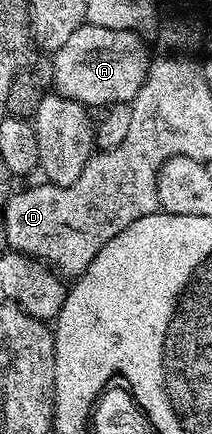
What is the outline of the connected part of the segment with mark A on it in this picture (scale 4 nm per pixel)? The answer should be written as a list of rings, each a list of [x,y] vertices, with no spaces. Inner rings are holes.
[[[84,23],[77,33],[69,36],[69,41],[53,53],[55,64],[51,75],[55,78],[54,90],[88,108],[106,108],[118,101],[131,103],[141,89],[151,68],[152,52],[147,52],[147,43],[137,31],[105,29],[92,23]]]

